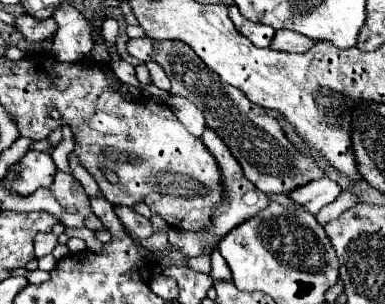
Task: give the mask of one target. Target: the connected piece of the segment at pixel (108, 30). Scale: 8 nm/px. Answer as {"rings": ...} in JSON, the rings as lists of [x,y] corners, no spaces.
{"rings":[[[109,17],[103,19],[103,37],[107,41],[107,49],[111,55],[115,49],[115,37],[117,37],[117,21],[115,19],[109,19]]]}

